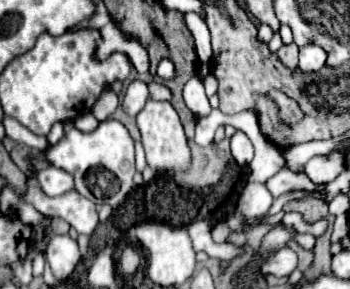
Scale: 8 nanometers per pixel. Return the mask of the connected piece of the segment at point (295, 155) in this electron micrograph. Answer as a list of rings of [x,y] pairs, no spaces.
[[[310,141],[310,143],[300,143],[292,145],[290,149],[284,151],[284,161],[286,167],[294,173],[302,173],[304,165],[316,155],[316,153],[326,153],[328,151],[328,141]]]

